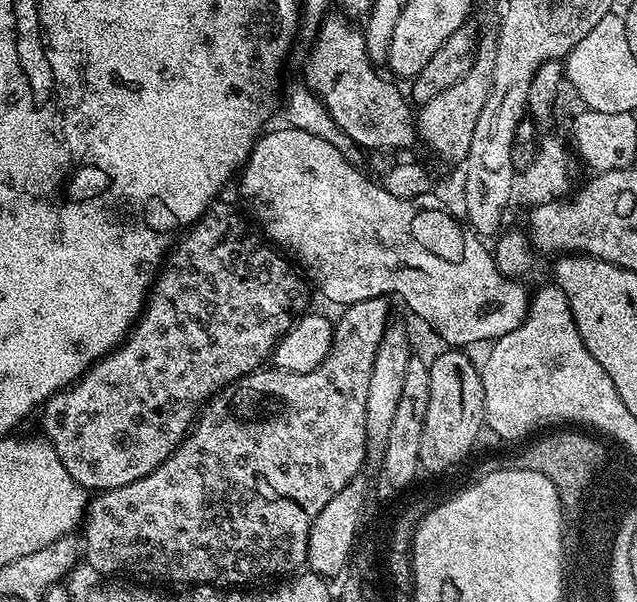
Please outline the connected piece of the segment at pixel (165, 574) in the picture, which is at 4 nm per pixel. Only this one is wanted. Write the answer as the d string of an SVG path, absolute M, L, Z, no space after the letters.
M369 297L369 301L346 304L342 308L343 316L339 320L336 318L333 323L335 336L329 349L329 357L325 357L325 361L321 361L321 365L317 365L313 373L260 369L252 375L246 375L238 383L223 388L217 395L212 395L203 404L179 448L165 462L157 465L157 469L153 469L149 477L141 477L117 489L98 492L88 502L81 524L81 555L85 563L87 559L93 570L100 571L103 575L111 575L107 577L144 575L147 579L160 579L163 583L187 583L183 585L211 585L216 581L222 581L227 585L251 585L254 584L251 583L254 579L271 579L274 575L287 577L298 572L307 561L309 529L317 513L321 513L321 509L325 509L325 505L329 505L329 501L333 501L333 497L337 497L337 493L341 493L341 489L349 485L349 481L357 478L362 472L359 470L364 470L367 461L365 401L369 397L369 373L373 373L373 357L377 357L381 337L385 335L385 329L392 318L391 307L387 303L390 302L384 297Z

